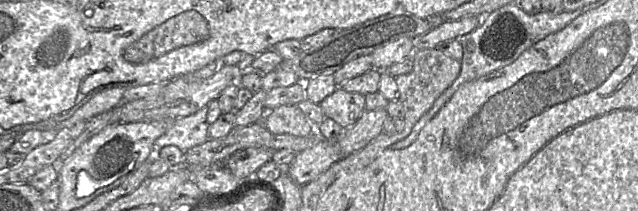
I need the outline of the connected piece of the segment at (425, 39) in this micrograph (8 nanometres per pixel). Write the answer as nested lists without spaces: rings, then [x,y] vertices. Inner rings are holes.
[[[466,16],[453,21],[446,21],[425,34],[413,38],[415,50],[436,48],[438,44],[447,40],[460,38],[473,31],[482,16]]]

